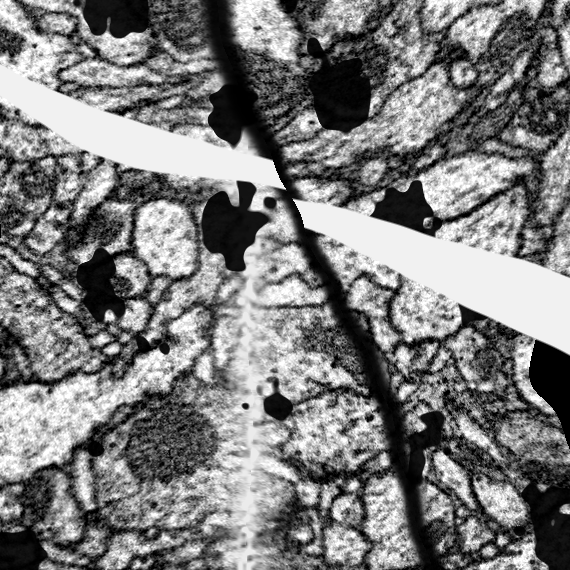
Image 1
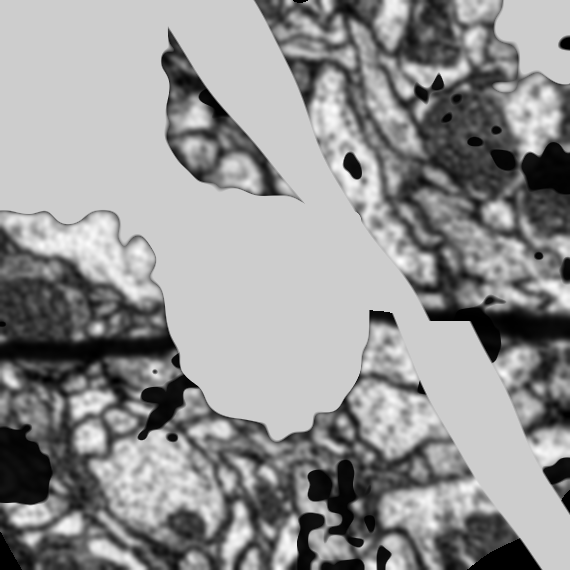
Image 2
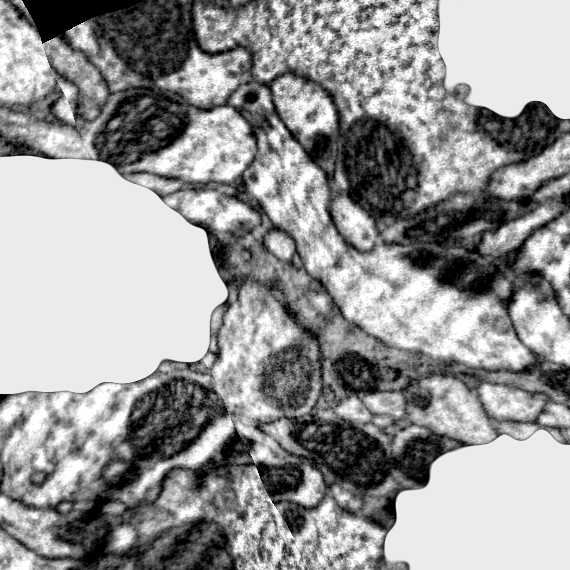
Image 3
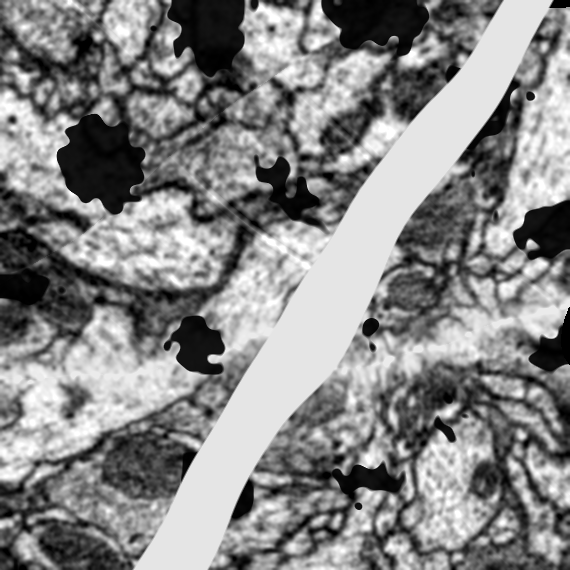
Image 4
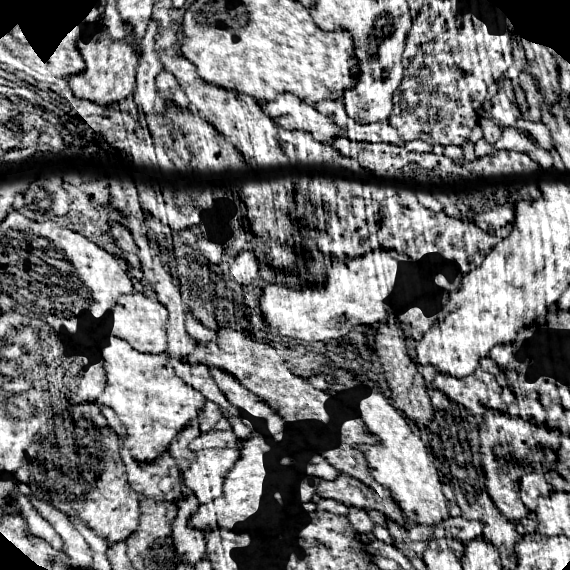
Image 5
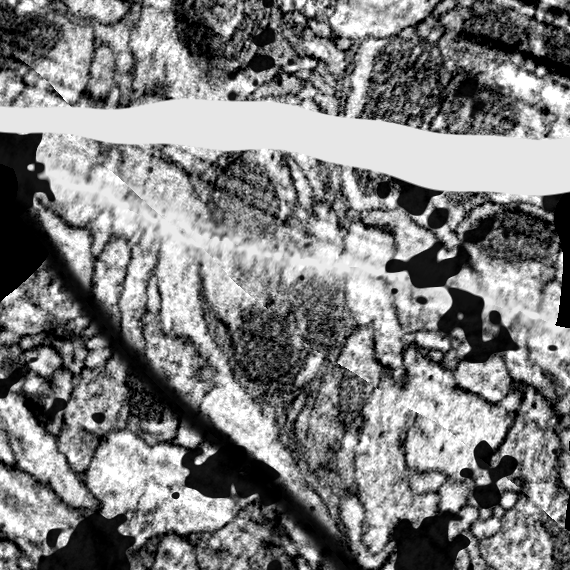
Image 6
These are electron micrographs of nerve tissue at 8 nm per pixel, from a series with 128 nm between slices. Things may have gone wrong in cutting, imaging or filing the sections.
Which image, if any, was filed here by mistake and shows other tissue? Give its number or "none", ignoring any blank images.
3

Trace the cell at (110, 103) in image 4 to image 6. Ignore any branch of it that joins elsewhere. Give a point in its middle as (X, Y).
(452, 498)

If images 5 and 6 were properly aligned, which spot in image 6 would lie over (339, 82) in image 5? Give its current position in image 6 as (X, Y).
(70, 219)

